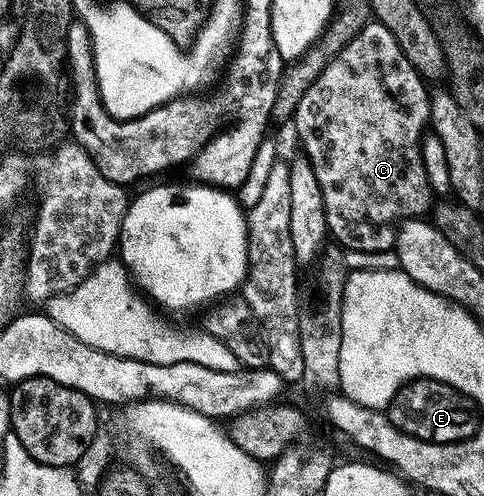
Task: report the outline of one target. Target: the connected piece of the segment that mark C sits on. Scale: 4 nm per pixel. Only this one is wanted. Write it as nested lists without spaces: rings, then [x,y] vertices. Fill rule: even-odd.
[[[377,21],[367,23],[365,29],[361,29],[361,33],[357,33],[357,37],[353,37],[353,41],[349,41],[349,45],[345,45],[345,49],[341,49],[341,53],[337,53],[337,57],[333,57],[333,61],[329,61],[329,65],[325,65],[325,69],[317,77],[317,81],[313,81],[313,85],[309,85],[309,93],[305,93],[305,97],[301,97],[301,105],[297,105],[295,110],[293,126],[295,126],[296,133],[299,134],[300,141],[303,142],[302,154],[306,155],[307,160],[313,165],[313,173],[317,173],[317,185],[321,185],[321,197],[325,197],[325,217],[330,238],[340,248],[346,249],[348,252],[350,252],[349,250],[364,251],[367,255],[375,255],[378,251],[390,252],[395,246],[397,225],[405,219],[423,217],[430,212],[433,206],[433,192],[425,177],[425,165],[421,161],[421,149],[419,148],[419,142],[428,128],[430,118],[431,101],[428,84],[423,76],[417,73],[417,69],[413,69],[409,57],[405,57],[405,53],[401,53],[401,45],[397,45],[393,33],[389,33],[389,29],[385,29],[385,25],[381,25]]]

